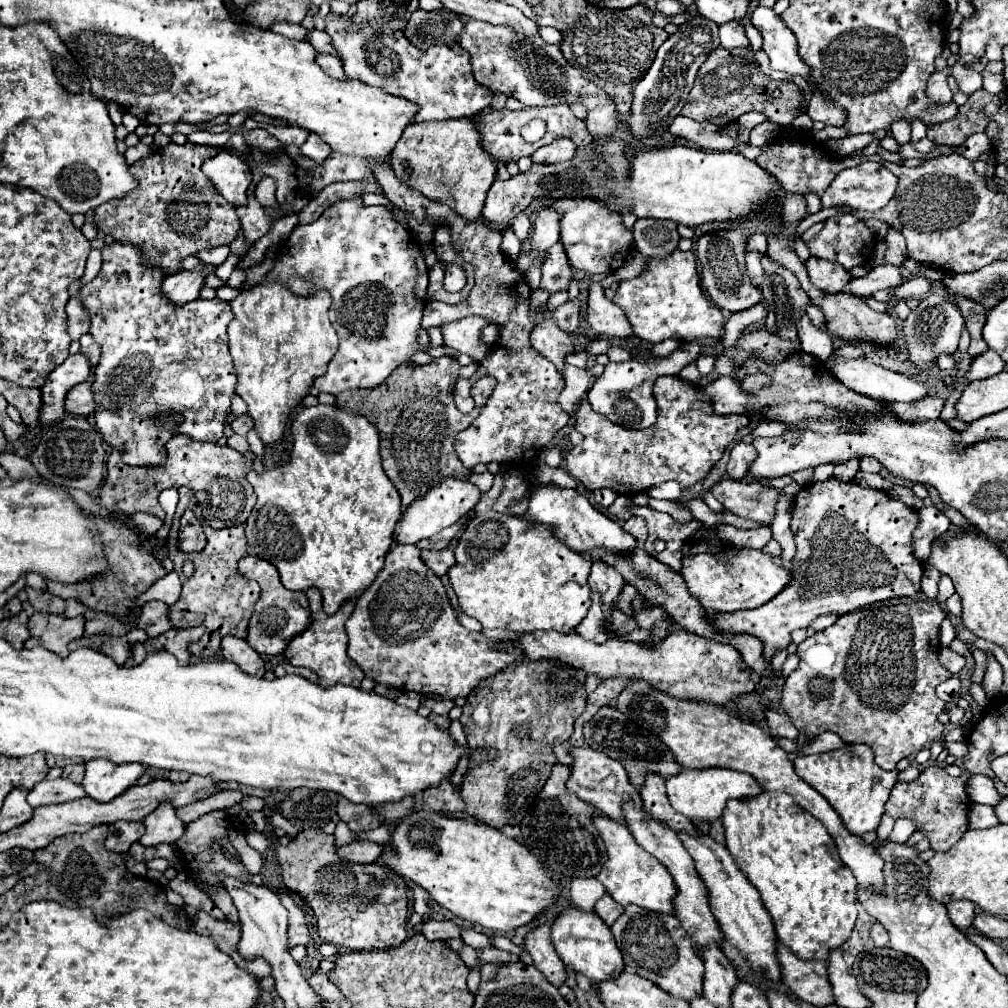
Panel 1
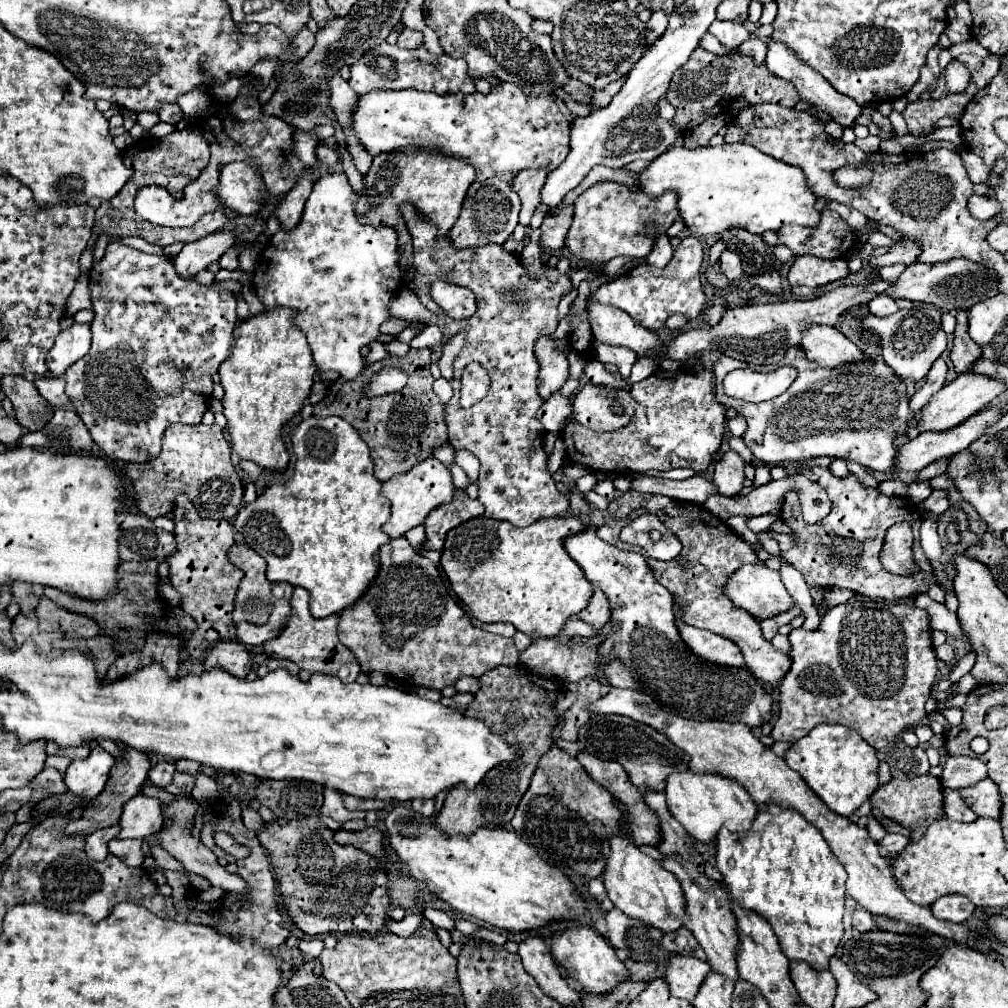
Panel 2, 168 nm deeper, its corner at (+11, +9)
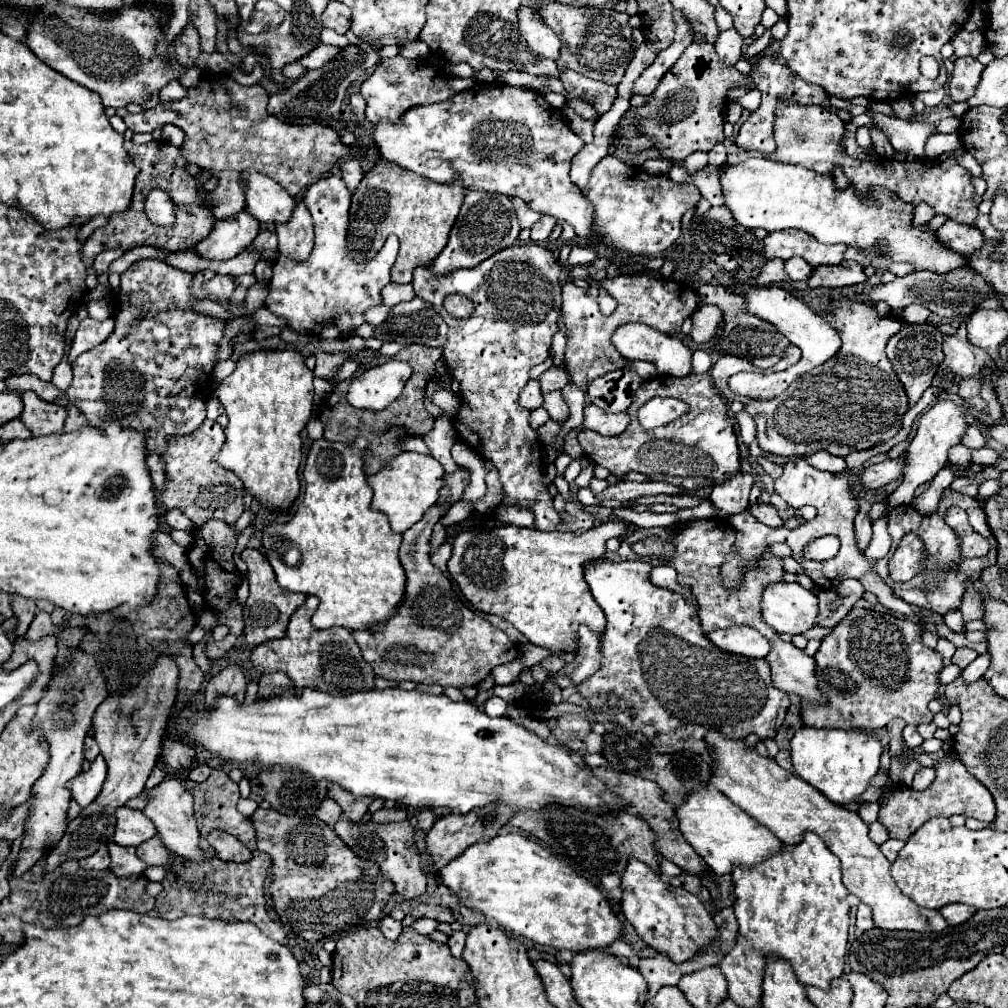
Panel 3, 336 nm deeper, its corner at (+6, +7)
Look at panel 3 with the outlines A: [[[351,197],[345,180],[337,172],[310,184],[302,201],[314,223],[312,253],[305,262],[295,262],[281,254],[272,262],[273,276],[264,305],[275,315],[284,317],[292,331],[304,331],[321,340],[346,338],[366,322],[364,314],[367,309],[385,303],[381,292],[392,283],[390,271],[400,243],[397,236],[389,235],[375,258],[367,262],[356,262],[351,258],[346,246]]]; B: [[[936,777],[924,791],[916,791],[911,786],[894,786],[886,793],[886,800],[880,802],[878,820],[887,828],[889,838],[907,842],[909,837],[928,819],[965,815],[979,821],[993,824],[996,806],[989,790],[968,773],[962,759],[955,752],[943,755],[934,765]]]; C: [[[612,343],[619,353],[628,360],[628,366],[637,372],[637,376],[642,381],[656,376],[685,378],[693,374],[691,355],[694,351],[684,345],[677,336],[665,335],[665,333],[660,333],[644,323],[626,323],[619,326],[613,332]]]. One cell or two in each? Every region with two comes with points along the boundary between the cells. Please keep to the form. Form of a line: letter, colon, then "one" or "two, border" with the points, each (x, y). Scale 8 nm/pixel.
A: one
B: one
C: two, border (628, 361), (646, 360), (655, 367), (658, 375)

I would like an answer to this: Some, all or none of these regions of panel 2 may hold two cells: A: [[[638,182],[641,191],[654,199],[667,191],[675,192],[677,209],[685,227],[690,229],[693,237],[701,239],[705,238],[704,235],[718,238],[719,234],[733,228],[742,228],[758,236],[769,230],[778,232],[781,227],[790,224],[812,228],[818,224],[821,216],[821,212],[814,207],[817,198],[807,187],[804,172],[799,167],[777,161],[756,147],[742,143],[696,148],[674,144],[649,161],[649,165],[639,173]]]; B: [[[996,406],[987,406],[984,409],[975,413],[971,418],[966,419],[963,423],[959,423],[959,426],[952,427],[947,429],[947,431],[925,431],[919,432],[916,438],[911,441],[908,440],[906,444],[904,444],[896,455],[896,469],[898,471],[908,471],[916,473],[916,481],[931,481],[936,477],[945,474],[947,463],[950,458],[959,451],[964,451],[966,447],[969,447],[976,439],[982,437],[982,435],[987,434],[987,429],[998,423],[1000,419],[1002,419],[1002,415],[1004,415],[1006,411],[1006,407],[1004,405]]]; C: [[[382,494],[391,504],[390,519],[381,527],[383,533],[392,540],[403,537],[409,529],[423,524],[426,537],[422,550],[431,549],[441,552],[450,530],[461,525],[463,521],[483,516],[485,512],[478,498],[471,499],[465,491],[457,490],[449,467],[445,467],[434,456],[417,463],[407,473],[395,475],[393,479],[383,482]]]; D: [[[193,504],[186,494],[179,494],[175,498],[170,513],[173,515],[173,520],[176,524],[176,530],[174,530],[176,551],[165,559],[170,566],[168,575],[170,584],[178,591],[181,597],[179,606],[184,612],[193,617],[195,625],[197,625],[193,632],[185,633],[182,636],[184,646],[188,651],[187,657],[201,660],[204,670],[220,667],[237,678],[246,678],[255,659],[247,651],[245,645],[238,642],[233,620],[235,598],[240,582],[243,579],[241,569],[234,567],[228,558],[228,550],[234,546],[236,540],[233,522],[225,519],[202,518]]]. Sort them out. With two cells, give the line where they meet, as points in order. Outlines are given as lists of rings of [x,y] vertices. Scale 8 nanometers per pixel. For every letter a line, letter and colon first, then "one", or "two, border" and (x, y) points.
A: one
B: two, border (949, 459), (943, 457), (933, 460), (917, 471)
C: two, border (456, 489), (452, 498), (443, 505), (433, 509), (423, 523)
D: two, border (236, 640), (224, 639), (216, 642), (201, 659)

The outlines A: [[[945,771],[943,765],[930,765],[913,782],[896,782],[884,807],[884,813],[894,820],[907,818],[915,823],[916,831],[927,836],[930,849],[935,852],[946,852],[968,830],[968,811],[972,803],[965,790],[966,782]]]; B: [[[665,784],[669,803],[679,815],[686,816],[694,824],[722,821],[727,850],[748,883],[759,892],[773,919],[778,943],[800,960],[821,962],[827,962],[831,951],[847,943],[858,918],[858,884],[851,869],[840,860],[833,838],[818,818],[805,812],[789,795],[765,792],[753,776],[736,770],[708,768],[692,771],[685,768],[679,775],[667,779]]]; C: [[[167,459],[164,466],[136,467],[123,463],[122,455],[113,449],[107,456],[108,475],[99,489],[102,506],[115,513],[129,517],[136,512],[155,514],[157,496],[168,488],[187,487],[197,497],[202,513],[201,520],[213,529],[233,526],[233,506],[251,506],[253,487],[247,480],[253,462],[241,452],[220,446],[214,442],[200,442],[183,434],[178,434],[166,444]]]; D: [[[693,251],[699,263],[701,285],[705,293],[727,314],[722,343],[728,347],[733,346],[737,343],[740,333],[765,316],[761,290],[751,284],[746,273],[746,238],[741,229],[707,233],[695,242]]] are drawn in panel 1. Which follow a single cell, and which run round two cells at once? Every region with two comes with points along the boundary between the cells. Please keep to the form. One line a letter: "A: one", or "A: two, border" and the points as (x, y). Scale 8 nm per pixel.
A: one
B: two, border (764, 791), (747, 799), (730, 799), (724, 807), (721, 819)
C: one
D: two, border (762, 303), (757, 302), (750, 307), (727, 314)

